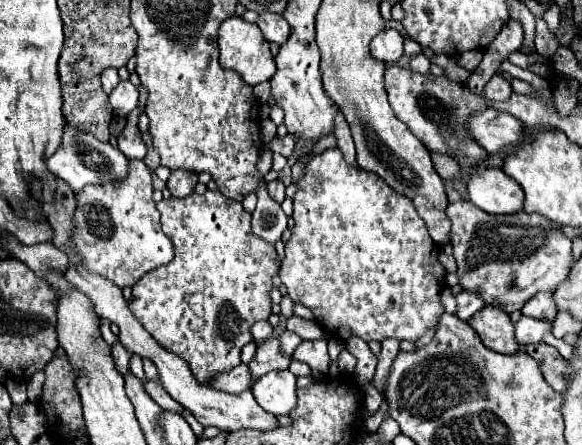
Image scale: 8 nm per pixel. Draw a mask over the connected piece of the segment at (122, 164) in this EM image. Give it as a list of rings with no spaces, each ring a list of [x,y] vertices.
[[[65,127],[63,133],[63,145],[47,159],[47,167],[51,173],[55,173],[59,179],[63,179],[73,193],[79,193],[85,185],[103,183],[103,181],[121,181],[127,175],[127,157],[111,147],[109,143],[101,143],[89,133],[81,133],[73,127]]]

